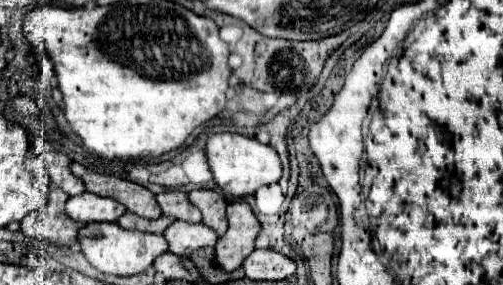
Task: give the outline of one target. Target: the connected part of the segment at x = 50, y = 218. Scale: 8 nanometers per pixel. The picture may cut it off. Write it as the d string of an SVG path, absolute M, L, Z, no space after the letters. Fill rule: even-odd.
M51 187L49 201L45 207L29 213L21 221L21 233L31 239L45 239L55 247L69 247L77 239L77 229L81 223L65 215L65 201L69 197L57 187Z

